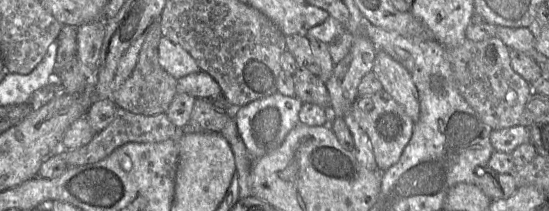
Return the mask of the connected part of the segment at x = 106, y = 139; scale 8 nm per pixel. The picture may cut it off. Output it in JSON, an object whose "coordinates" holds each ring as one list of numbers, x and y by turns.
{"coordinates":[[118,108,111,123,85,146,66,151,65,161,69,168,80,167,99,162,109,156,117,148,127,143,159,143,171,138,180,139,182,129,176,128,165,113,144,116]]}

